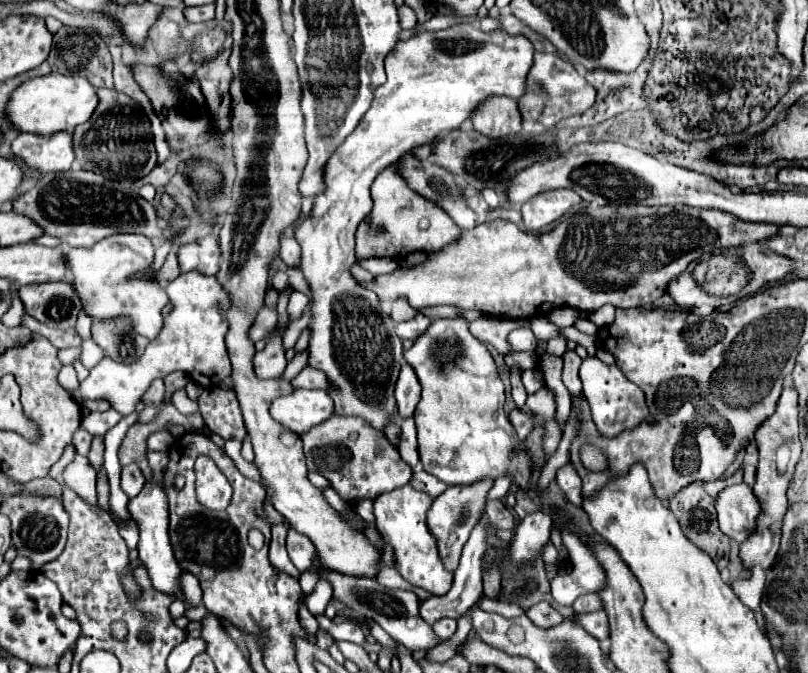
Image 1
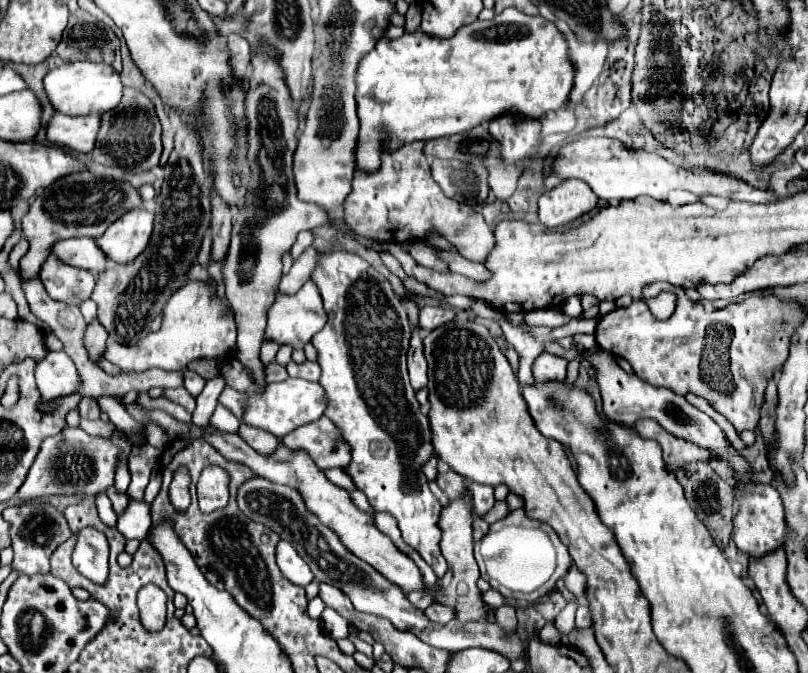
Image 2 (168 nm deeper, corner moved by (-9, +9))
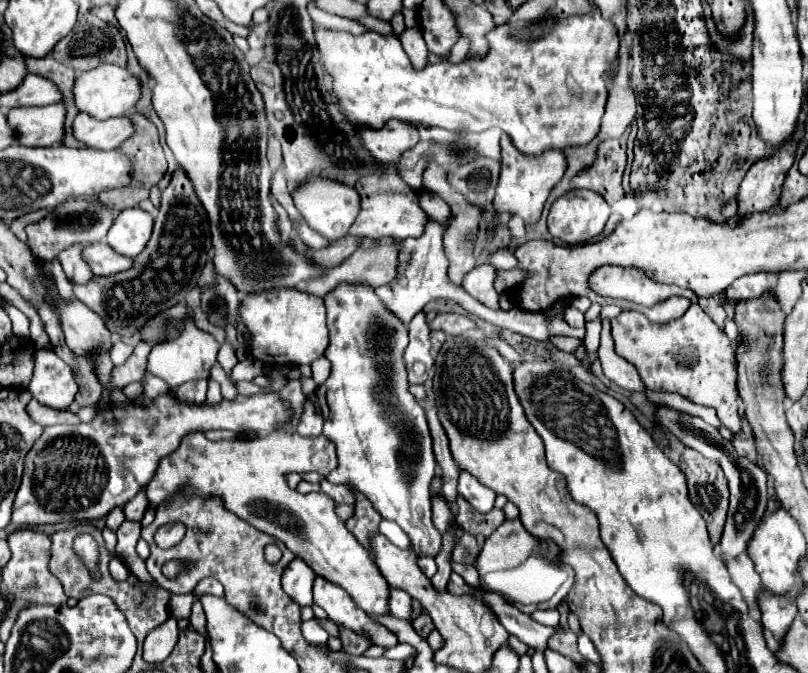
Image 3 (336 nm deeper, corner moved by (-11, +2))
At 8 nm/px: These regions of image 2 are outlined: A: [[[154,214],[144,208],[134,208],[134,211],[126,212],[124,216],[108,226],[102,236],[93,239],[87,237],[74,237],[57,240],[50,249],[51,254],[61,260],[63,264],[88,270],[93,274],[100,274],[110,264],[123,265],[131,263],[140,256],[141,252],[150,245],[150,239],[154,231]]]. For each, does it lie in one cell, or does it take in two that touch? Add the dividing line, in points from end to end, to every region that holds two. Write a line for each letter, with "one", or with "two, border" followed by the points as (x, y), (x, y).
A: two, border (96, 239), (97, 246), (110, 263)

